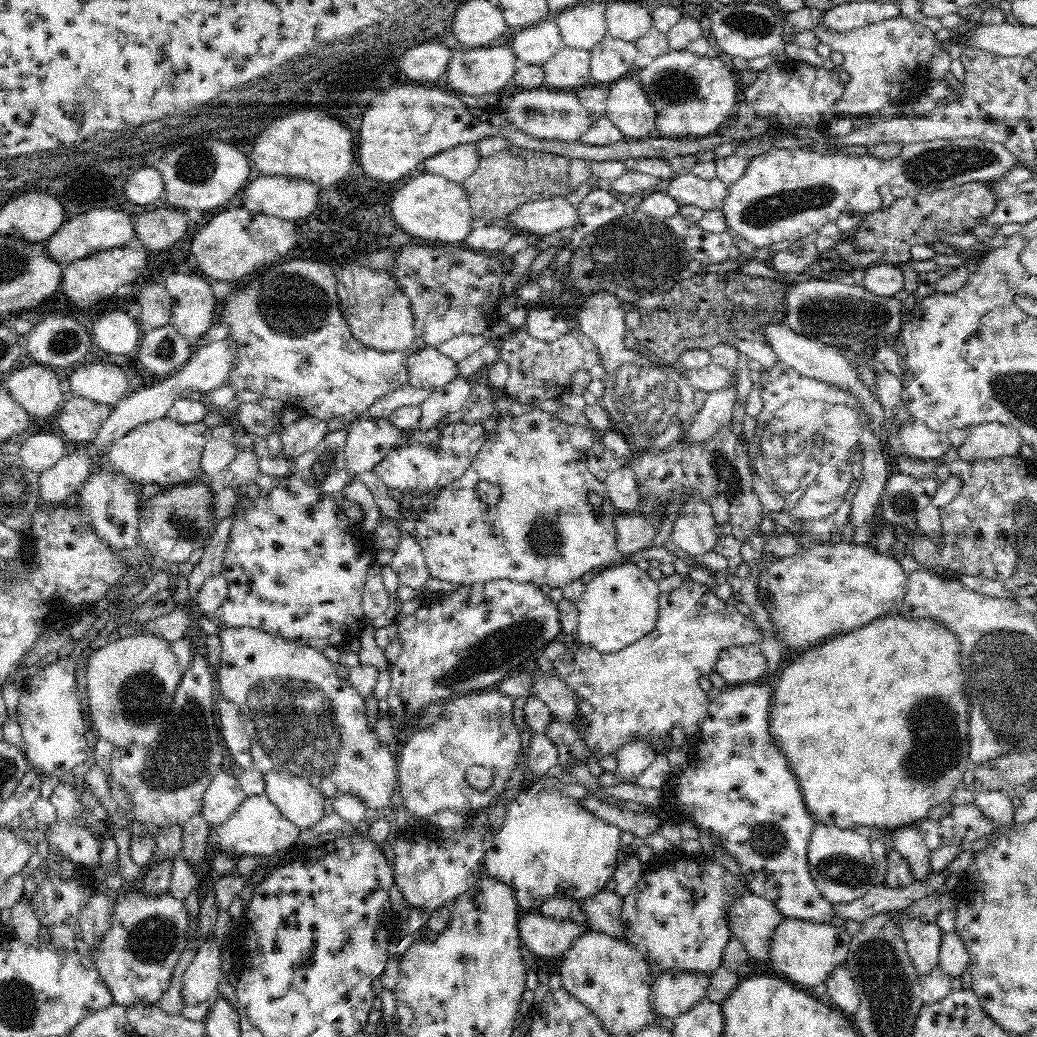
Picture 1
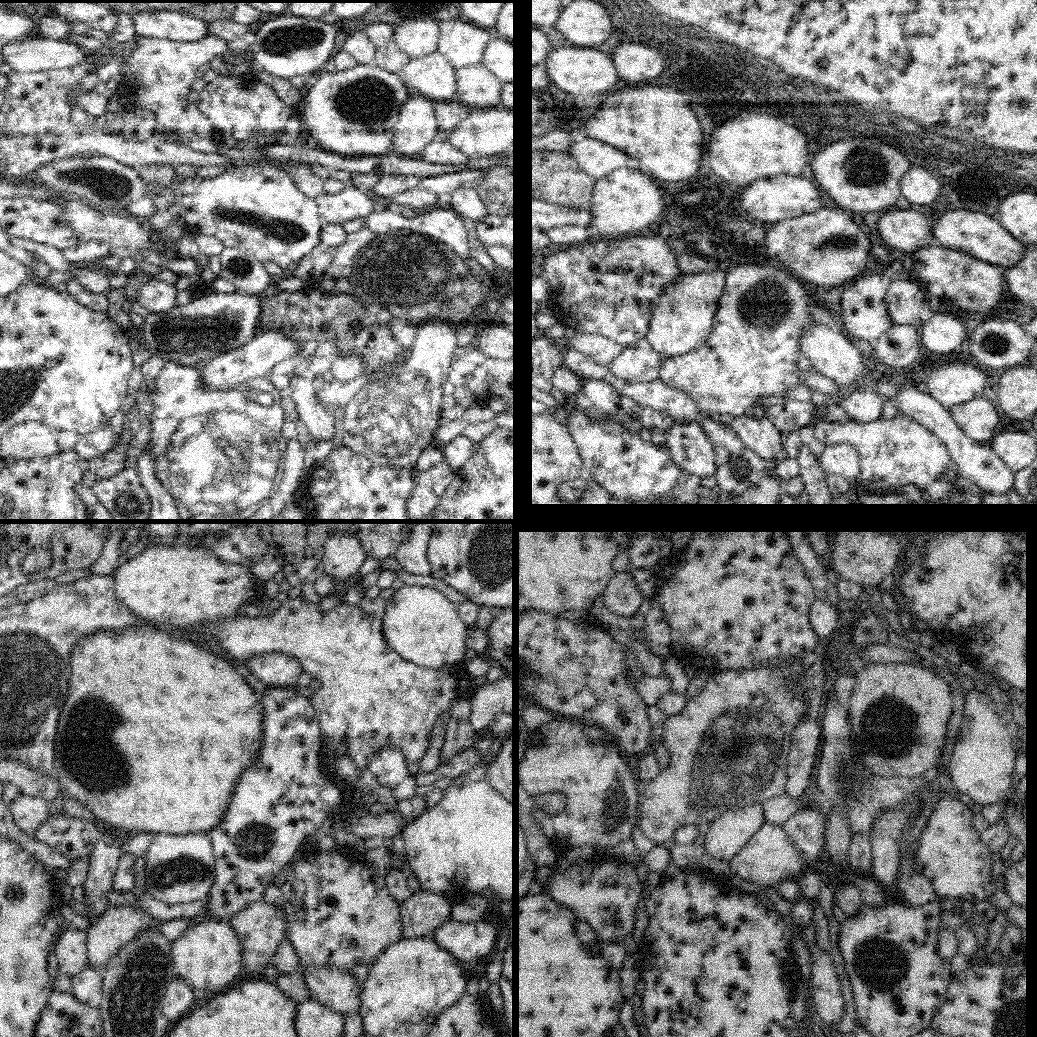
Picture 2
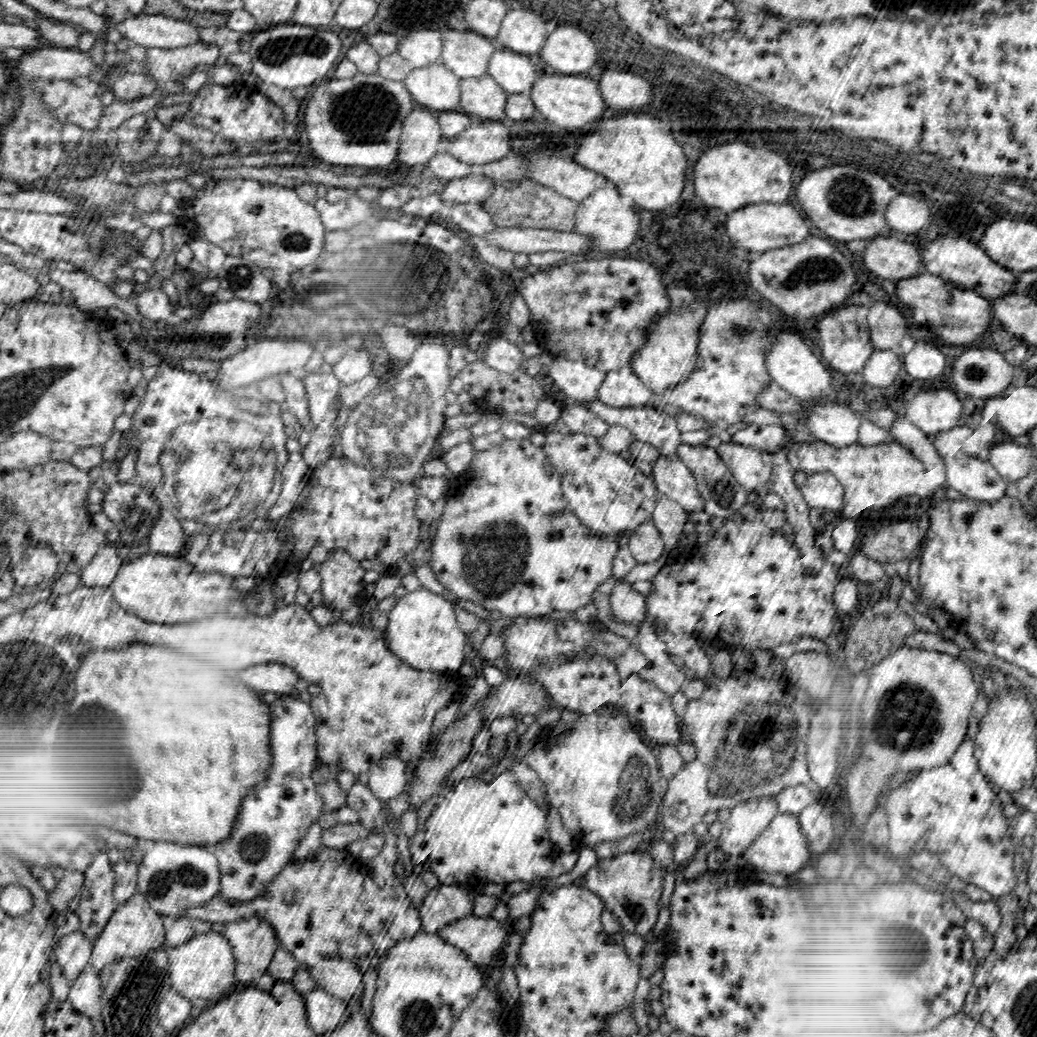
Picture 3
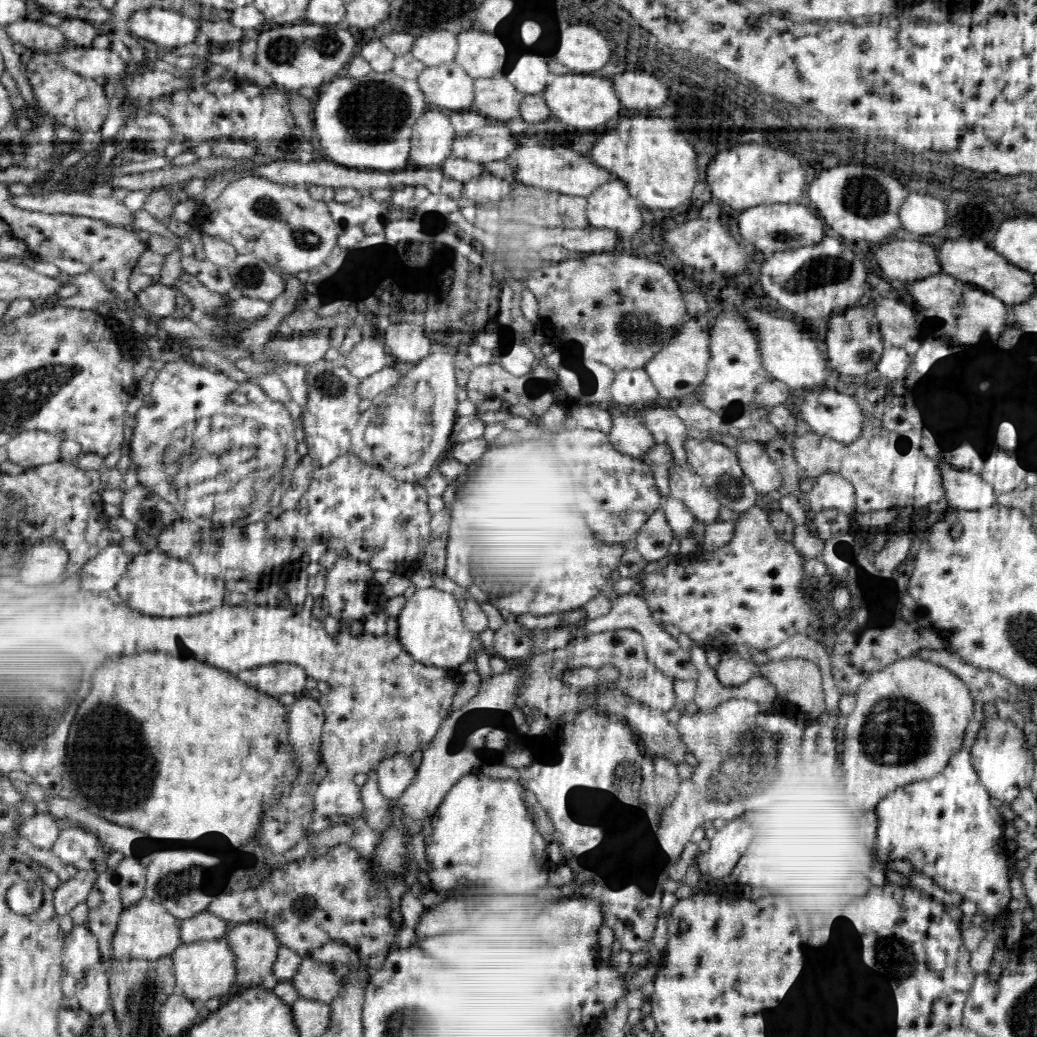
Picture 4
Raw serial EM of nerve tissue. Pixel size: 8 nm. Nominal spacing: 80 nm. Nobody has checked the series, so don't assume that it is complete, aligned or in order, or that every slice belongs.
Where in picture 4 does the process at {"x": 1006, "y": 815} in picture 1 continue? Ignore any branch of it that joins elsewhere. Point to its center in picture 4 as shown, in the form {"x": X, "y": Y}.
{"x": 41, "y": 829}

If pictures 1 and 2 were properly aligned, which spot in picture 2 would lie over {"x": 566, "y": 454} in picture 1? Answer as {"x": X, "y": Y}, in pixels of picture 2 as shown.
{"x": 472, "y": 464}

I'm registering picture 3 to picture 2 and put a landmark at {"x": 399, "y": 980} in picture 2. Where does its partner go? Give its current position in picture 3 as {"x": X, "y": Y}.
{"x": 414, "y": 968}

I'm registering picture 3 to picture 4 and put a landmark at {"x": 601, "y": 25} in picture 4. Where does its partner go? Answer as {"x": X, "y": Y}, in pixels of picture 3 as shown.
{"x": 593, "y": 32}

